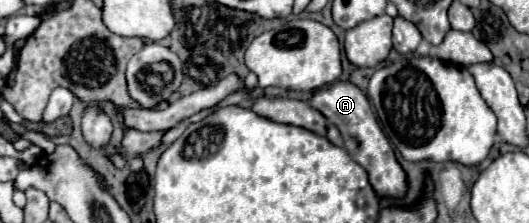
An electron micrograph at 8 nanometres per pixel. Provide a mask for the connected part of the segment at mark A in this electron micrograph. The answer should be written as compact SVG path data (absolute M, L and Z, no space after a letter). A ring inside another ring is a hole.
M338 80L334 84L322 86L322 88L312 92L310 106L314 106L314 110L324 114L324 118L330 124L340 128L342 138L344 138L344 148L368 172L370 184L372 184L372 188L376 190L378 196L390 196L390 198L402 198L404 196L404 192L406 192L406 172L396 162L394 150L392 150L388 138L384 136L366 94L356 84Z

